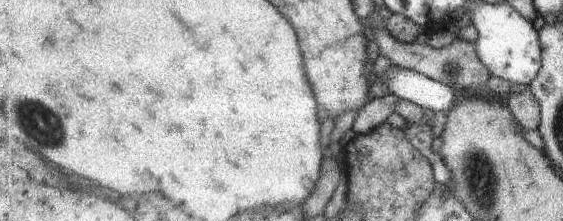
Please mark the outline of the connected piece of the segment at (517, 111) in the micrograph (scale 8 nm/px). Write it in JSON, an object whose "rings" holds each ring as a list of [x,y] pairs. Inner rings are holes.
{"rings":[[[530,89],[527,92],[511,93],[506,96],[514,117],[526,130],[538,130],[542,119],[542,110],[538,98]]]}

